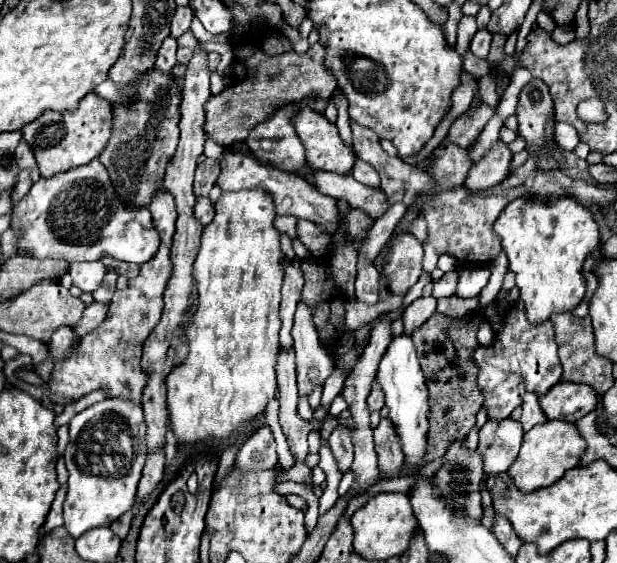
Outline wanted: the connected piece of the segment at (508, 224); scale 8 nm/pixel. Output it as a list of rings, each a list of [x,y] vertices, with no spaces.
[[[567,195],[559,199],[519,197],[497,217],[493,233],[501,239],[531,323],[543,323],[551,313],[565,313],[579,305],[585,295],[581,265],[587,255],[601,249],[599,229],[587,207]]]

